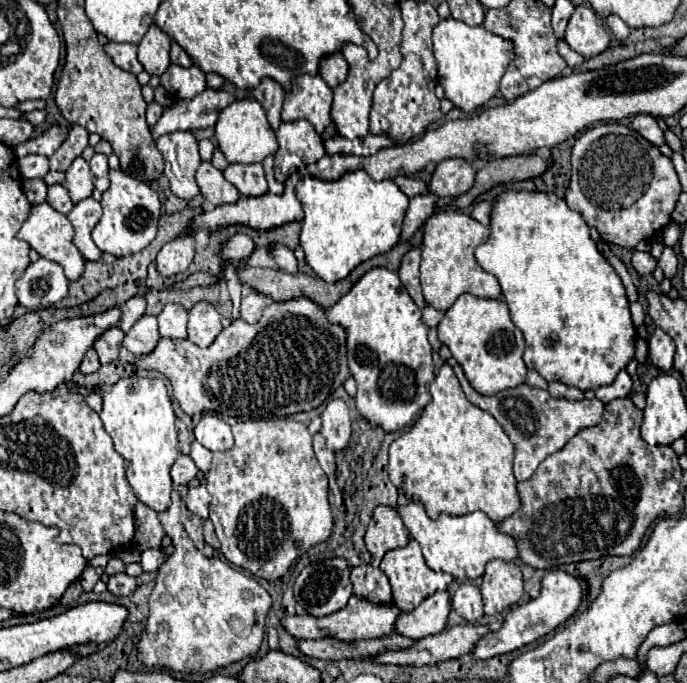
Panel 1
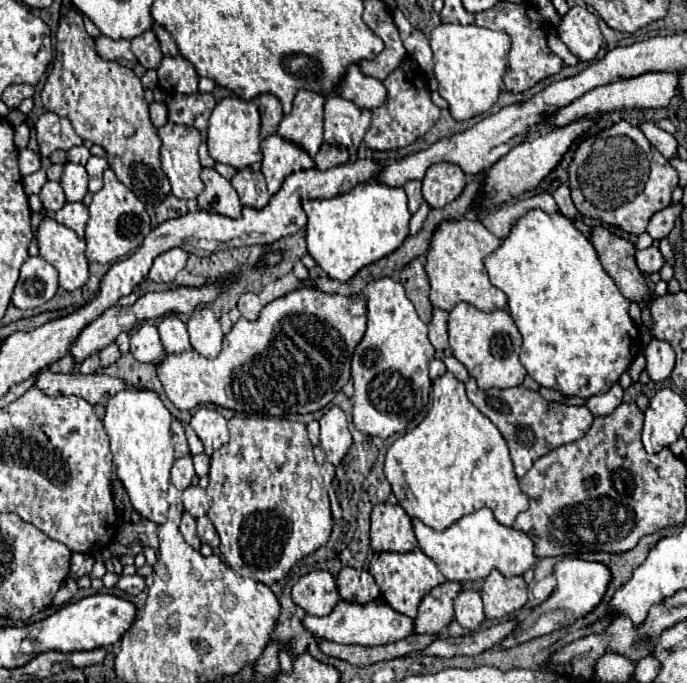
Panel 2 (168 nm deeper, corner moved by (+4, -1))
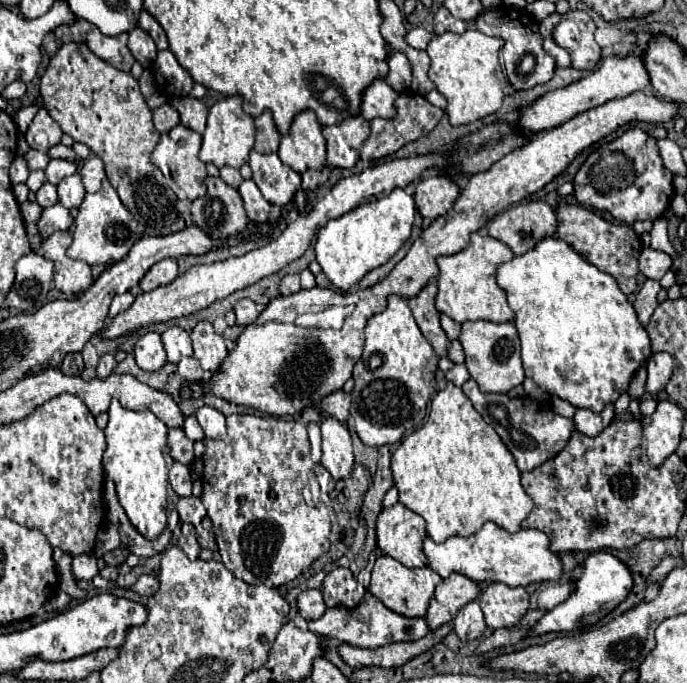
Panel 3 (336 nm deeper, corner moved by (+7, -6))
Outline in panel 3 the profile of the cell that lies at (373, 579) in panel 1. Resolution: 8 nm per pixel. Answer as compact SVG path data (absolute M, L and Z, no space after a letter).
M345 567L333 569L323 581L323 597L327 607L357 607L363 601L365 587L357 583L353 573Z

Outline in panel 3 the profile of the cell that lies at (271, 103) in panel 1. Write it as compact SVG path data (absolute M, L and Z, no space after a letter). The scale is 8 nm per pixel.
M263 111L259 117L255 117L255 125L257 125L255 151L261 151L261 153L275 153L275 151L279 149L281 133L279 133L277 127L275 127L273 113L271 113L271 111Z

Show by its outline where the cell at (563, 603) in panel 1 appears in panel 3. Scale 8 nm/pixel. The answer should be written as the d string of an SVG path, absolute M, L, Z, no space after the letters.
M605 551L591 553L581 565L583 565L583 575L575 581L575 589L571 591L571 595L563 603L559 603L551 611L547 611L531 627L529 635L543 635L543 633L551 633L551 631L573 631L573 629L593 625L627 597L627 593L633 585L633 577L631 577L629 569L619 559L615 559L611 553L605 553Z

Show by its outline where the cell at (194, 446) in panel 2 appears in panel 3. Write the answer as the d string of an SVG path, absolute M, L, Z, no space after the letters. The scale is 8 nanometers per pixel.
M191 415L191 417L185 419L183 431L185 431L185 435L187 435L191 441L203 441L203 437L205 437L203 431L201 431L201 427L199 427L199 423L197 423L197 419L195 419L195 415Z

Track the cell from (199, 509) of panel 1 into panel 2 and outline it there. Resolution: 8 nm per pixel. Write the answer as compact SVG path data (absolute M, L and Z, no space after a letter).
M190 486L182 492L182 502L184 502L184 510L190 512L194 518L200 518L208 512L210 502L206 498L206 492L200 486Z

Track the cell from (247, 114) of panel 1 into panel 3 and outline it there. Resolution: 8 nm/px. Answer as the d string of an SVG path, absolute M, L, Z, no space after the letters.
M233 95L233 97L217 101L209 109L207 129L203 133L203 145L199 151L199 159L203 163L213 163L219 169L225 165L239 169L241 165L249 161L249 153L255 143L255 123L253 123L253 117L243 111L241 103L243 103L241 95Z

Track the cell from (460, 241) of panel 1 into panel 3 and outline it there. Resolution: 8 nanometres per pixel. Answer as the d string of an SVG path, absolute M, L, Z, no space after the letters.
M471 233L471 241L467 245L467 249L455 253L455 255L443 255L437 257L437 265L439 265L439 277L437 277L437 297L435 297L435 307L439 313L449 315L451 319L455 319L457 323L463 321L495 321L495 323L503 323L503 321L511 321L513 319L513 311L507 305L507 297L505 291L497 287L495 283L495 265L509 261L513 257L513 253L509 251L509 247L505 247L501 241L489 237L489 235L481 235L481 233Z

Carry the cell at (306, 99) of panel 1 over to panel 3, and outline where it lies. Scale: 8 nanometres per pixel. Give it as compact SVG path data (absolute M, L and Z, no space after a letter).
M307 109L295 115L289 133L281 137L277 155L297 173L325 165L325 139L315 111Z

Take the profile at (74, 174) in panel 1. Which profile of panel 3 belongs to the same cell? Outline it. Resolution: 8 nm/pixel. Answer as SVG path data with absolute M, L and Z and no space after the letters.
M75 173L75 175L65 177L65 179L57 185L57 193L59 193L59 203L65 205L67 209L79 207L79 205L83 203L83 197L85 197L85 187L83 187L81 175Z

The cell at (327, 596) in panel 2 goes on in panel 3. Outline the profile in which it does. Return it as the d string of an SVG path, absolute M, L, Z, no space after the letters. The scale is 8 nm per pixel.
M307 589L297 597L297 609L299 613L311 621L311 619L319 619L325 613L325 601L323 601L323 593L319 589Z

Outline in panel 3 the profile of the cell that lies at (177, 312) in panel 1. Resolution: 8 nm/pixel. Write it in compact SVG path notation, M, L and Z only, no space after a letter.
M169 327L167 331L163 331L161 341L163 341L163 347L167 351L167 361L169 363L179 363L183 357L193 355L189 333L181 327Z

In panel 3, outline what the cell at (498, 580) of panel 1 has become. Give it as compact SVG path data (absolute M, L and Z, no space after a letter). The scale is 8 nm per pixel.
M491 583L479 595L479 605L489 629L513 627L529 609L529 593L523 587L511 589L505 583Z

